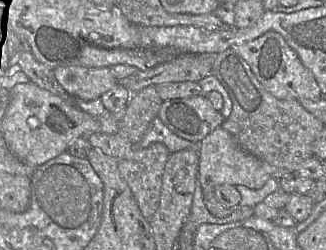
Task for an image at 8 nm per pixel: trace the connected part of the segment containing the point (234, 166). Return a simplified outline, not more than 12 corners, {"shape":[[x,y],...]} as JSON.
{"shape":[[222,127],[198,145],[204,196],[220,185],[260,189],[271,167]]}

